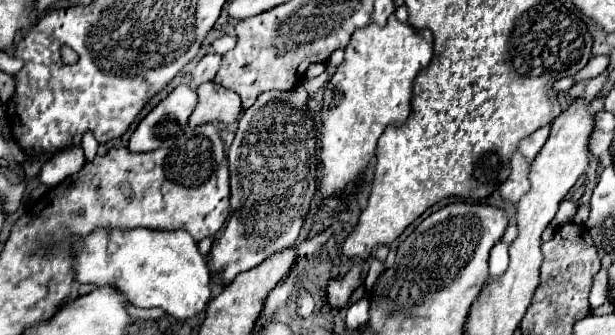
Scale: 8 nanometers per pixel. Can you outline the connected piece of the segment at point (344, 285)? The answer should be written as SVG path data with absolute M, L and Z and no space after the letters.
M354 264L354 268L340 278L330 278L326 286L326 300L334 310L348 308L352 292L362 284L362 264Z

